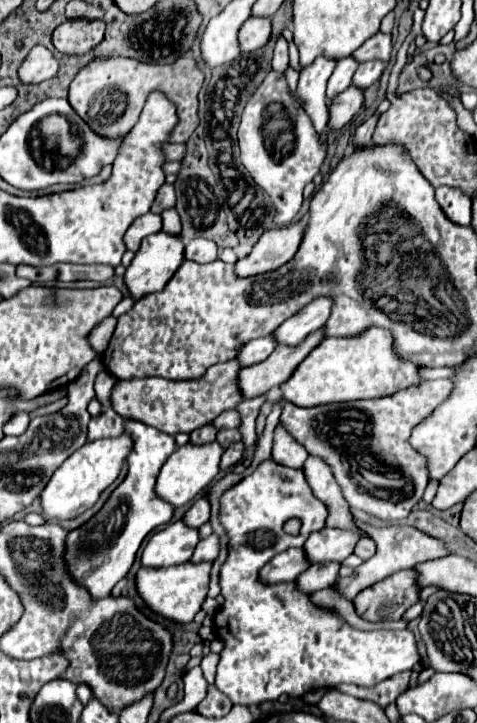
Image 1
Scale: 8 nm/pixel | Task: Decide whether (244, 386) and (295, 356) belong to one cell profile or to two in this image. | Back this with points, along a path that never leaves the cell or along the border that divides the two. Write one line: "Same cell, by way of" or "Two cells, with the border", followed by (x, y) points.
Same cell, by way of (267, 365)

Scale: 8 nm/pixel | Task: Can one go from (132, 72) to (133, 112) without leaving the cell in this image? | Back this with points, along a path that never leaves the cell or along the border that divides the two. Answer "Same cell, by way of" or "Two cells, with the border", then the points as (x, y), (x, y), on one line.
Same cell, by way of (134, 92)

